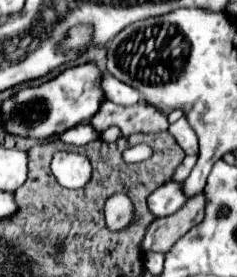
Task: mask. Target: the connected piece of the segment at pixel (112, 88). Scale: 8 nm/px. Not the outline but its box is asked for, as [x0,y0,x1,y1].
[104,73,140,105]

